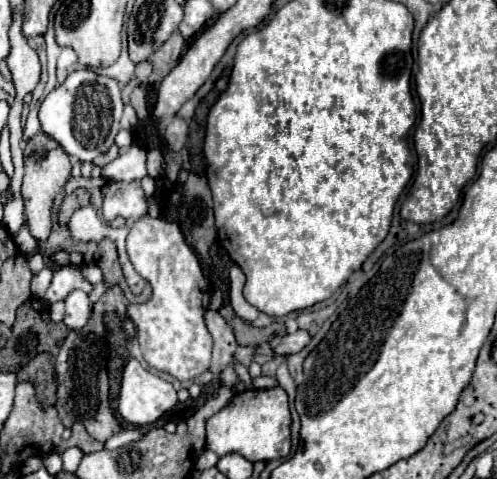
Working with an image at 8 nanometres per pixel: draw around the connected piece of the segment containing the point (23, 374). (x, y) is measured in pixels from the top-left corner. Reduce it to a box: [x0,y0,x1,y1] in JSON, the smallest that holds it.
[17,353,55,407]

